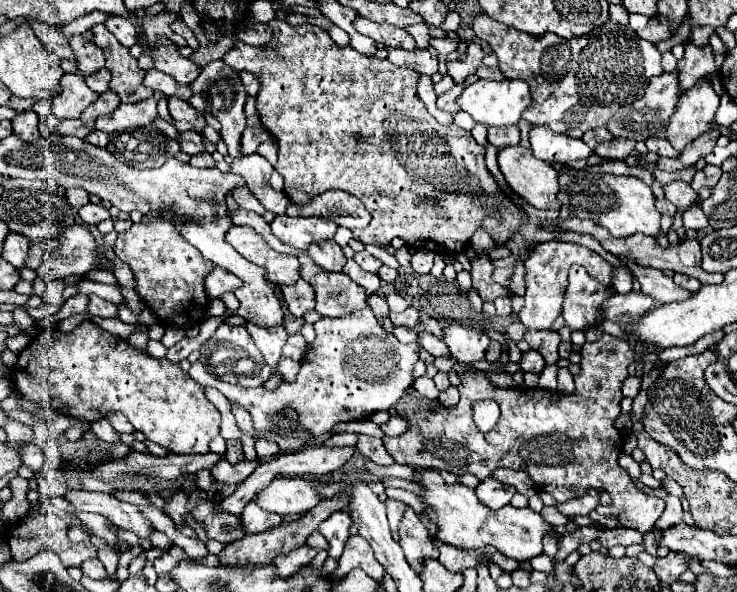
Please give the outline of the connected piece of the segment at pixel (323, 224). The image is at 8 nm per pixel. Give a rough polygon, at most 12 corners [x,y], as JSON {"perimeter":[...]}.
{"perimeter":[[275,216],[273,234],[287,246],[307,250],[331,240],[337,224],[319,216]]}

